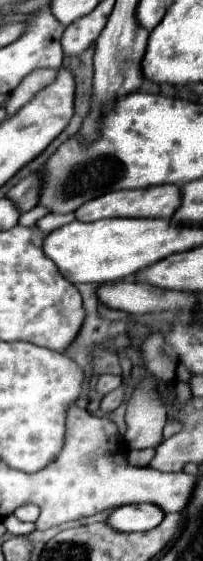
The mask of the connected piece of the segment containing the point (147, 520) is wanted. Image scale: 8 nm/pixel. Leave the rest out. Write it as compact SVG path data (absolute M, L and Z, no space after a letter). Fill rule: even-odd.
M149 503L141 505L123 505L113 509L105 523L121 533L133 533L133 531L149 531L157 527L163 519L163 511L159 507L153 507Z

